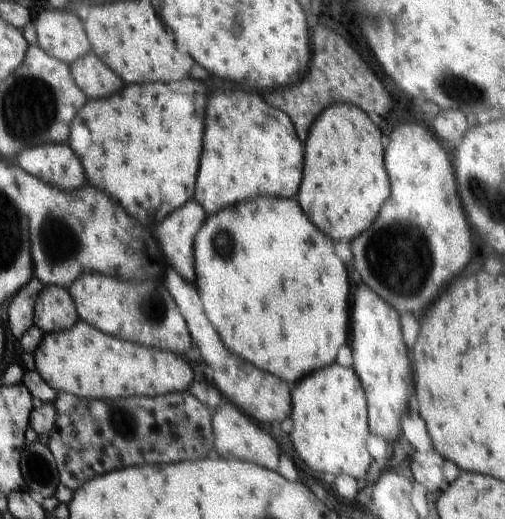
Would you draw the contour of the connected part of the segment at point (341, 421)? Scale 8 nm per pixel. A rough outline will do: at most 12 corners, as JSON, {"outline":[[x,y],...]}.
{"outline":[[338,363],[290,387],[292,443],[320,473],[366,477],[366,396]]}

